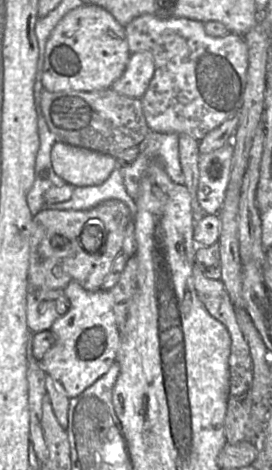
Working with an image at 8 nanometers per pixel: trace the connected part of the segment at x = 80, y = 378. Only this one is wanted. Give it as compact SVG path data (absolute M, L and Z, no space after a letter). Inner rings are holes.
M76 281L64 289L68 310L52 325L55 342L40 362L47 375L58 381L69 398L80 395L110 369L119 347L114 300L109 290L87 291Z

